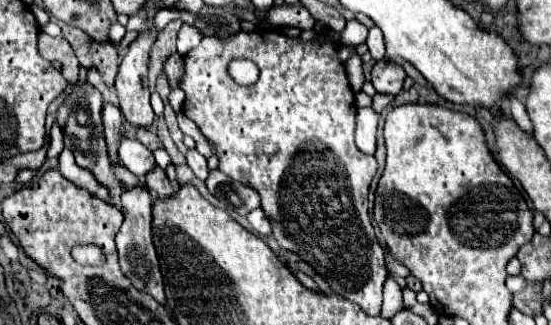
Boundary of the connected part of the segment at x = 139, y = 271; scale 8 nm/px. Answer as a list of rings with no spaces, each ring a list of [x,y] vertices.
[[[133,186],[121,194],[121,206],[125,220],[115,238],[119,250],[119,266],[125,276],[133,282],[133,286],[137,286],[137,290],[151,294],[157,302],[167,306],[163,294],[163,276],[159,272],[159,260],[151,240],[151,194],[145,186]]]

